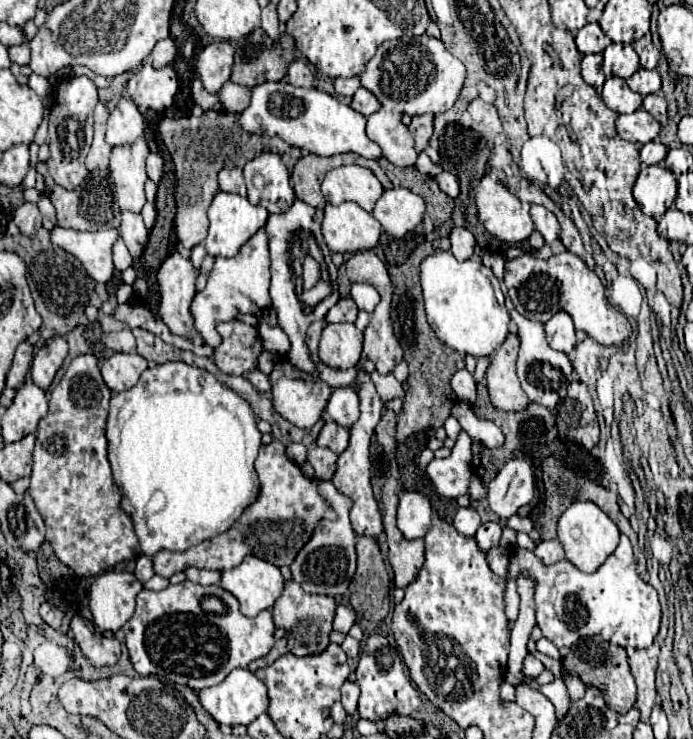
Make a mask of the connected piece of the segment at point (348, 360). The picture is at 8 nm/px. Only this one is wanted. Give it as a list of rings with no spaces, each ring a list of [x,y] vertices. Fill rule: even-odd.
[[[350,322],[328,324],[322,330],[318,354],[322,362],[338,370],[354,368],[362,354],[362,332]]]

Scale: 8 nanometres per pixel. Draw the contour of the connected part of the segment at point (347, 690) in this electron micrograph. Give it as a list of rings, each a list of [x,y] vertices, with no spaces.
[[[346,680],[344,686],[342,686],[342,706],[346,708],[348,714],[356,712],[356,708],[358,708],[358,696],[360,696],[358,684],[352,682],[352,680]]]

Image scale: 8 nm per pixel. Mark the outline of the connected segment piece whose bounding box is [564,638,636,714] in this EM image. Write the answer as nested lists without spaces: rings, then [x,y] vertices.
[[[580,638],[572,648],[570,654],[564,658],[564,666],[578,674],[588,686],[598,686],[606,698],[610,710],[626,714],[636,702],[636,684],[630,674],[628,656],[622,646],[612,646],[602,638]]]

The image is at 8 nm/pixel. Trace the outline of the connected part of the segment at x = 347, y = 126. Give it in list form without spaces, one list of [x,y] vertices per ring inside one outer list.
[[[264,82],[250,88],[250,104],[238,112],[238,126],[250,134],[280,136],[296,148],[304,148],[316,156],[334,156],[342,152],[358,152],[364,158],[378,160],[382,150],[366,136],[366,116],[342,104],[338,98],[316,88],[296,88],[292,84]]]

